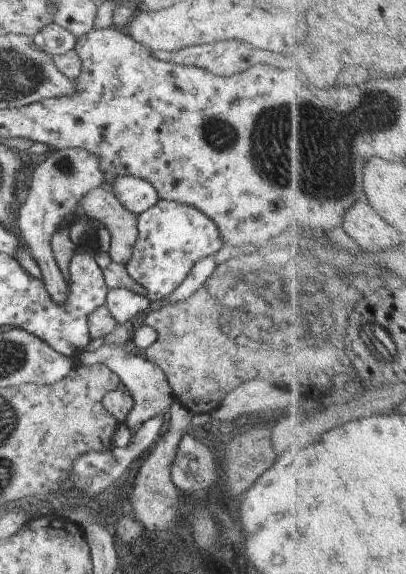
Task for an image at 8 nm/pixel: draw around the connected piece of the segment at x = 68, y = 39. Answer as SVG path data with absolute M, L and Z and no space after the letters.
M54 22L37 31L32 38L34 43L49 56L64 56L74 51L75 37Z

